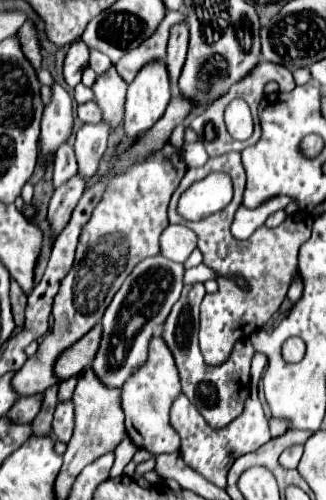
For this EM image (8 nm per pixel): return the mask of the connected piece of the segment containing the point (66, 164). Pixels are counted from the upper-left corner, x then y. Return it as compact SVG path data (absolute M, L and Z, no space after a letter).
M63 143L55 153L55 175L53 175L55 187L59 187L59 183L65 183L67 179L71 179L71 175L75 175L75 173L77 173L77 157L75 157L73 145Z

